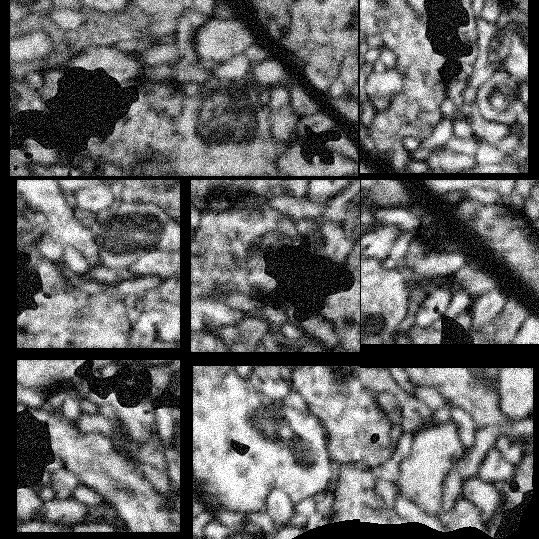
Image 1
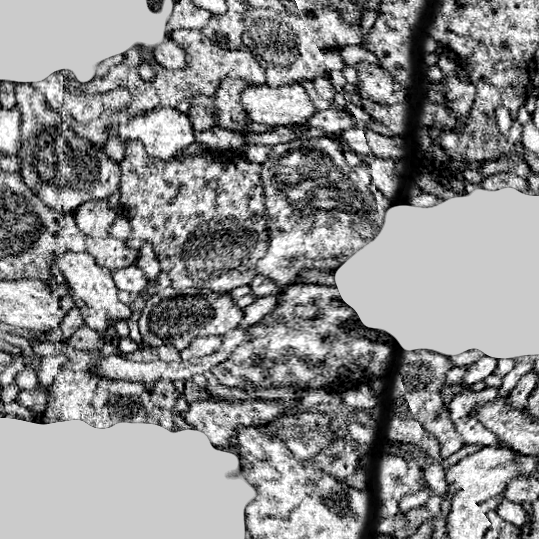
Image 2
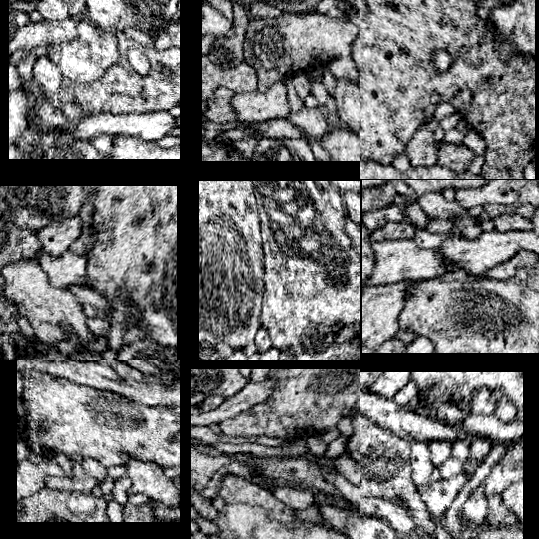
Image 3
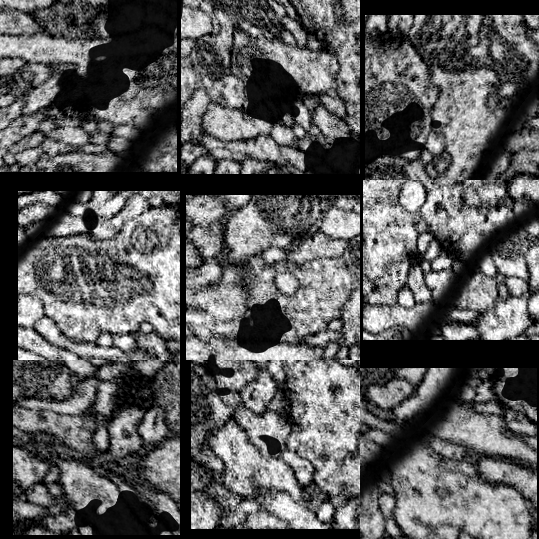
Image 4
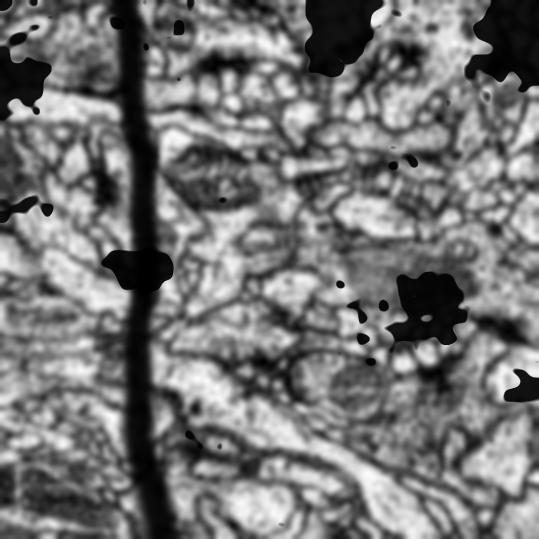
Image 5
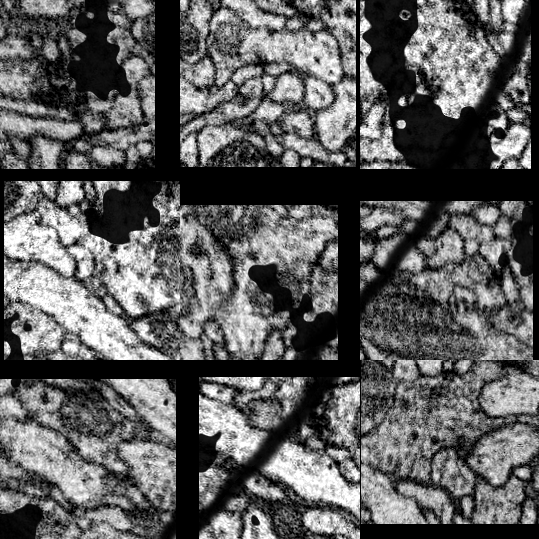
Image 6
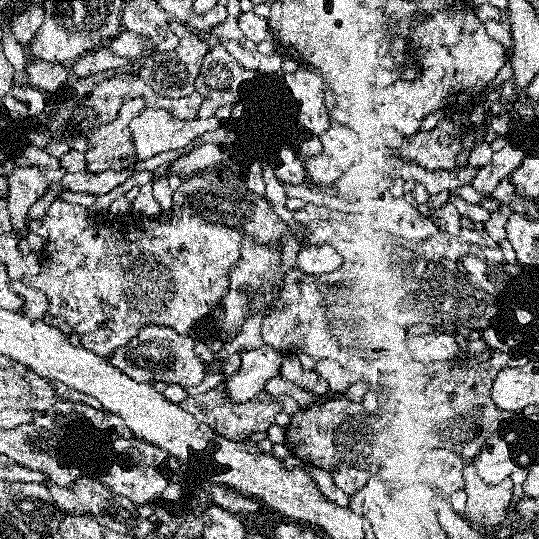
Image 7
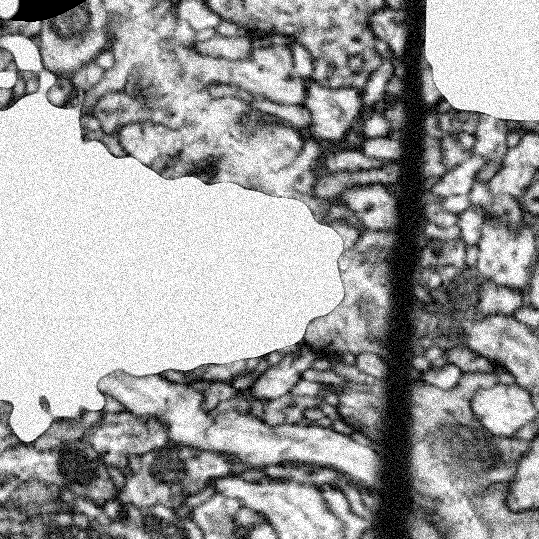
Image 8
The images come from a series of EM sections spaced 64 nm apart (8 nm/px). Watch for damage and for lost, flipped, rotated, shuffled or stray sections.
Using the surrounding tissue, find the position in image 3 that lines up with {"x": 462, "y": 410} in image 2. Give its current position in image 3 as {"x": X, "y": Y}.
{"x": 432, "y": 503}

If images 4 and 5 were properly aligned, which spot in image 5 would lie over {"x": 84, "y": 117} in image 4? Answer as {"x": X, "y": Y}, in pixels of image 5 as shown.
{"x": 40, "y": 420}

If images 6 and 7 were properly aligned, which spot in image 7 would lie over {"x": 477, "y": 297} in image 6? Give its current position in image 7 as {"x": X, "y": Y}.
{"x": 482, "y": 258}

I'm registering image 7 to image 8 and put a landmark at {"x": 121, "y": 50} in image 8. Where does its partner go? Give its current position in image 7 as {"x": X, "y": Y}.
{"x": 143, "y": 37}

